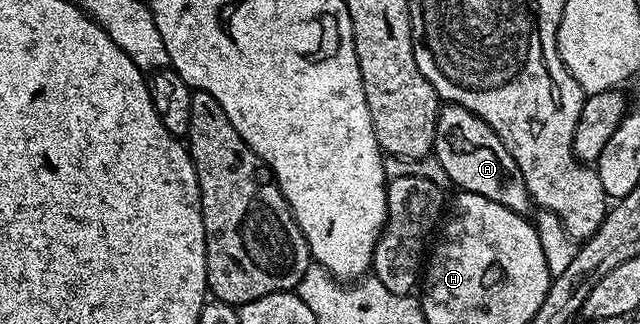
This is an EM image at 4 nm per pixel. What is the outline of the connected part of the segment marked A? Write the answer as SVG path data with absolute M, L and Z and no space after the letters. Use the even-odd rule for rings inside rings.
M445 103L438 106L433 138L432 158L447 173L449 183L457 186L458 192L479 193L487 201L495 201L516 215L530 214L529 190L503 141L475 113L463 109L458 103Z

